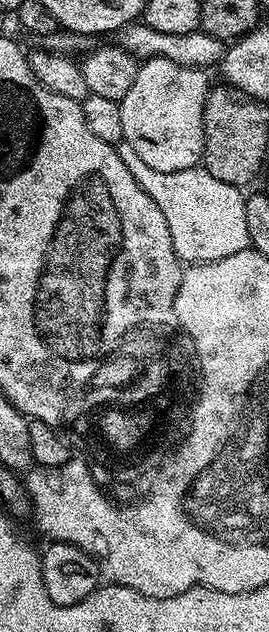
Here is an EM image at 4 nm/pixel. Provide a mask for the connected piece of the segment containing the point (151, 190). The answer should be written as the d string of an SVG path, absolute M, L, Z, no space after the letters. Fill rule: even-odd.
M121 141L115 147L119 158L131 171L131 176L154 198L155 204L163 212L171 231L172 245L184 263L217 261L250 247L252 240L247 228L242 189L220 181L203 166L183 171L157 171L139 157L130 143Z

